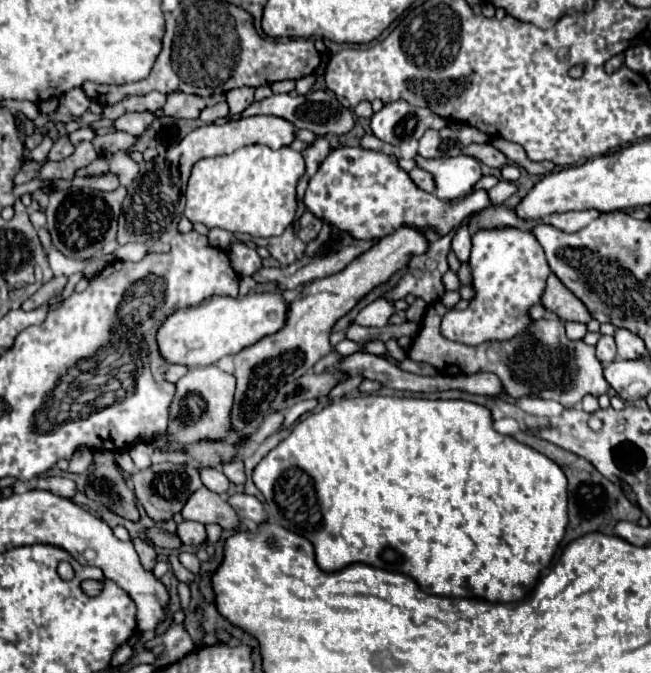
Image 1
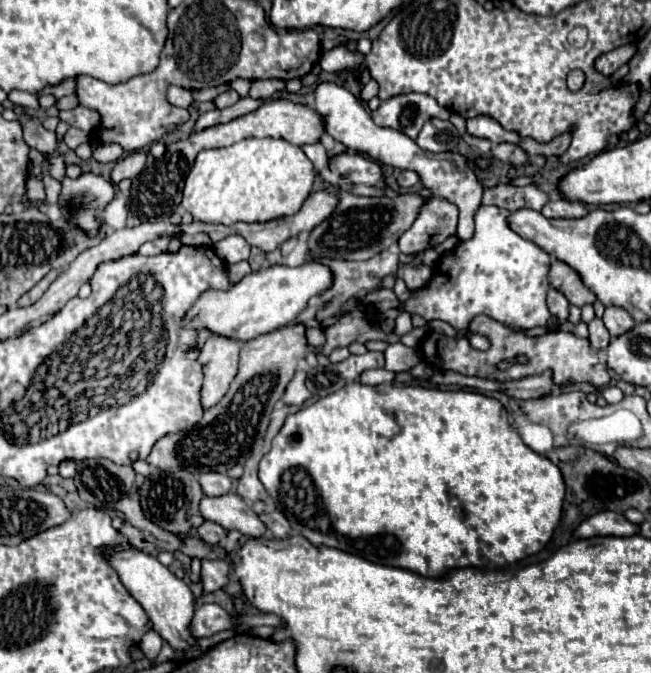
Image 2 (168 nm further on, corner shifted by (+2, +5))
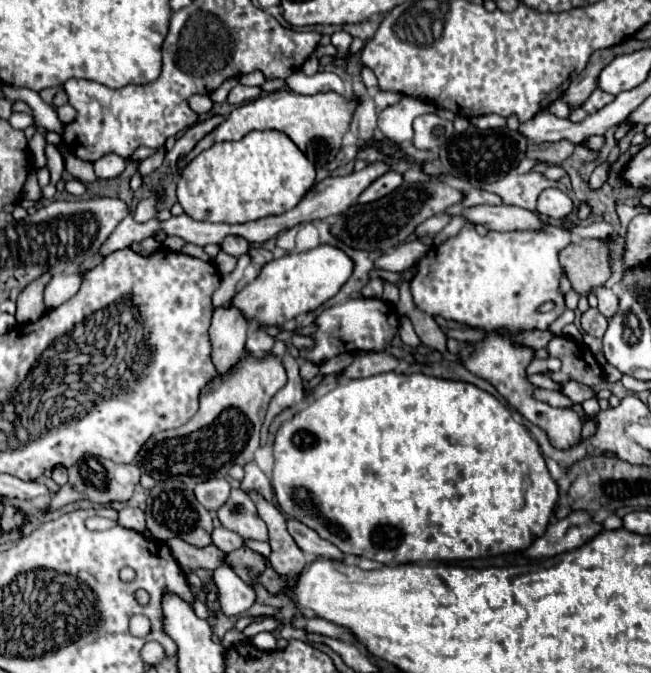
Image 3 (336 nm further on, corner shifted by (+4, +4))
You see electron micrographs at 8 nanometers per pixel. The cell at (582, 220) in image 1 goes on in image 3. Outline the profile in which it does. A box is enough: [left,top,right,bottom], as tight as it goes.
[538,189,574,219]

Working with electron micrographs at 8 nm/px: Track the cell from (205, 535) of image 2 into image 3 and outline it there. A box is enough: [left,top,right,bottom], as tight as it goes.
[212,527,244,553]

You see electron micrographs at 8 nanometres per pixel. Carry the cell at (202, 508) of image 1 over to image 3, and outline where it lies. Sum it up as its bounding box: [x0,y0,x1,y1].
[218,489,268,541]

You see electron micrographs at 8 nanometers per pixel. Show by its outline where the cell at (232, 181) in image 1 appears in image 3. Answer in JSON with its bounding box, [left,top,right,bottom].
[178,131,316,223]

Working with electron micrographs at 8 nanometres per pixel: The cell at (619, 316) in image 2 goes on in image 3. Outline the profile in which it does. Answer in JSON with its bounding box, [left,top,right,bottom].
[590,285,618,319]

